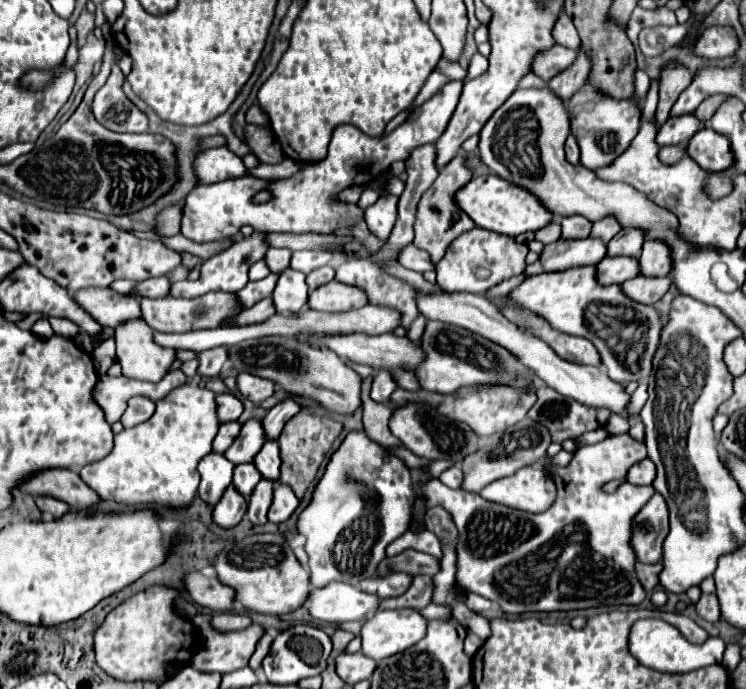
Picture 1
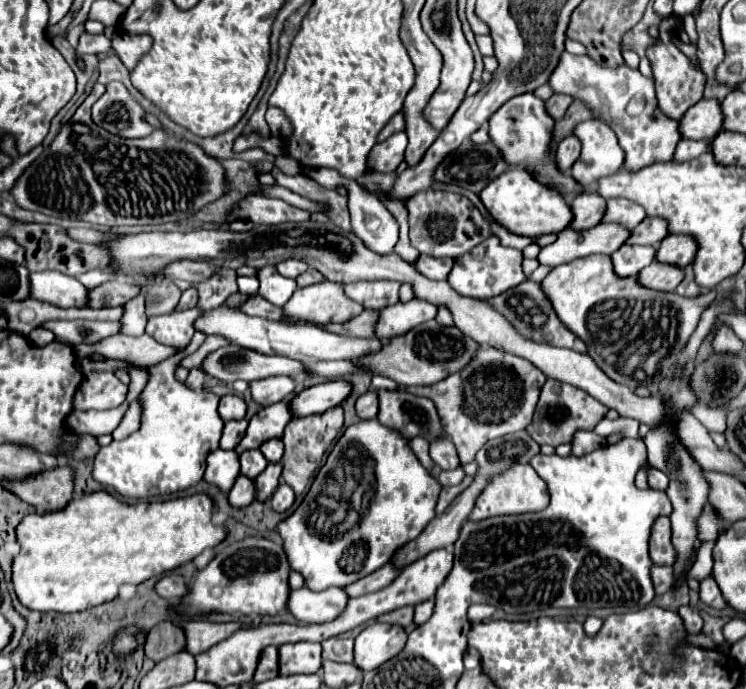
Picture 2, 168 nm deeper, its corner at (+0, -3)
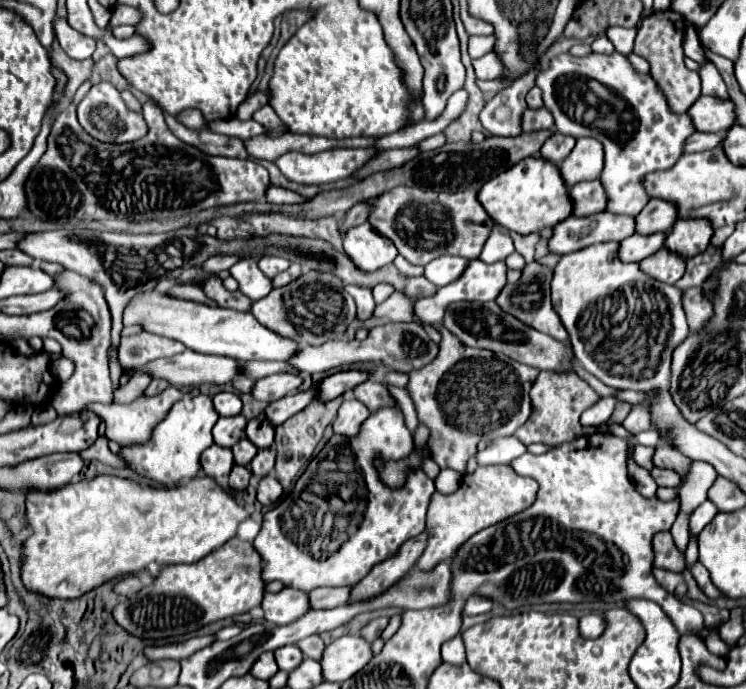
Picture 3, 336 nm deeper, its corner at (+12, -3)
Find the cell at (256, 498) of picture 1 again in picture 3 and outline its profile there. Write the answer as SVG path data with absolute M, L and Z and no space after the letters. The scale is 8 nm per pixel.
M268 448L268 450L258 450L258 454L252 458L250 462L250 470L256 478L264 478L268 476L272 470L274 470L274 458L276 458L276 452L274 448Z

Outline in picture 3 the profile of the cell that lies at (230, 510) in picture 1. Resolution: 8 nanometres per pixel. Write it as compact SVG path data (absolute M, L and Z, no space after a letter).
M234 466L232 472L230 472L230 478L228 478L228 484L234 490L242 490L242 488L248 486L250 476L252 474L250 474L250 468L248 466Z

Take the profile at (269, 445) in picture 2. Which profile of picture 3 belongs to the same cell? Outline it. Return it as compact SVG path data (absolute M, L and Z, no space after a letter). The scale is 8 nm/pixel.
M256 418L250 420L246 426L246 438L256 446L256 448L270 448L274 444L274 428L266 418Z

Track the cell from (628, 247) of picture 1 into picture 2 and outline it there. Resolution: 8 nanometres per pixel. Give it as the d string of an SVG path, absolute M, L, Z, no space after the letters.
M654 216L652 222L646 218L644 222L640 222L634 230L632 236L628 238L628 244L642 244L642 246L656 246L660 244L660 240L664 240L668 236L668 220Z

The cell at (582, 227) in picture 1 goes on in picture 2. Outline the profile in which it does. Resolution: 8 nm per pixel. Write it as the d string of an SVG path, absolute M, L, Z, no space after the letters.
M584 190L574 198L570 208L574 212L574 220L570 226L576 230L584 230L596 226L602 220L606 212L606 200L594 190Z

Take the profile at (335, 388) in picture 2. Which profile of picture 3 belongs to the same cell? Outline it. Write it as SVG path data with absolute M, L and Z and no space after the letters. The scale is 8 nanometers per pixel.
M358 370L334 372L334 374L330 374L330 376L326 376L326 378L320 380L320 396L316 396L316 400L324 402L324 400L338 398L340 394L352 390L354 386L358 386L364 380L366 380L366 374L358 372Z

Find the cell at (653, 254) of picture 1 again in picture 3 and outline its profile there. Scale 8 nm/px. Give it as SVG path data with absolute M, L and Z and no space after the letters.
M702 218L676 220L670 234L666 236L664 246L686 260L704 252L710 244L710 238L712 238L712 226L708 220Z

